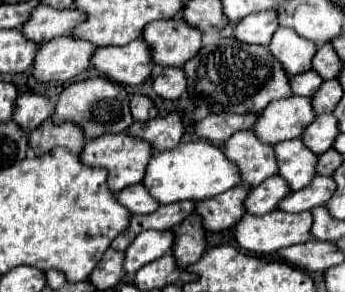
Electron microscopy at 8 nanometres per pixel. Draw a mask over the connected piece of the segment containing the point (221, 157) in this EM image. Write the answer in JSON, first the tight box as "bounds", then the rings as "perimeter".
{"bounds":[143,140,241,204],"perimeter":[[[199,140],[179,144],[173,150],[157,152],[147,166],[143,184],[161,204],[173,204],[181,200],[205,200],[223,194],[241,184],[241,172],[237,164],[223,154],[221,146]]]}

